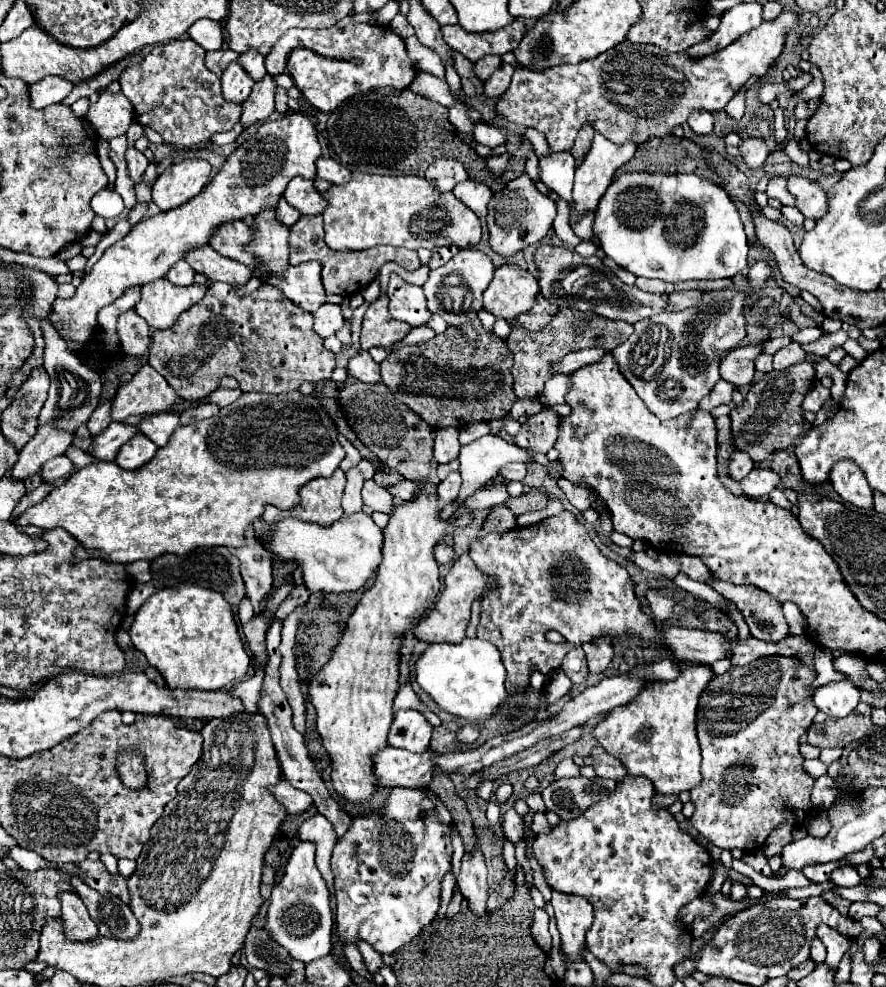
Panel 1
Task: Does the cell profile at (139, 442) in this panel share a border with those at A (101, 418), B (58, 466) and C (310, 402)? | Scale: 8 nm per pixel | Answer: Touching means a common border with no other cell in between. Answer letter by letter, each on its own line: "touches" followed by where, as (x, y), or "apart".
A: apart
B: apart
C: touches (139, 466)

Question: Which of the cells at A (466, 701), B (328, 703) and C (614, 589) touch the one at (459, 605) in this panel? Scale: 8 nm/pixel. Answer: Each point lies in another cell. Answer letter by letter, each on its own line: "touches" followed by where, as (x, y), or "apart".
A: touches (448, 641)
B: touches (422, 617)
C: touches (476, 567)

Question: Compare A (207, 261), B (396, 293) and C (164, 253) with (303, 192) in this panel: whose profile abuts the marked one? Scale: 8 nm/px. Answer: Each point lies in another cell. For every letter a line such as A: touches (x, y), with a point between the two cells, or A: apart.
A: apart
B: apart
C: touches (292, 178)

